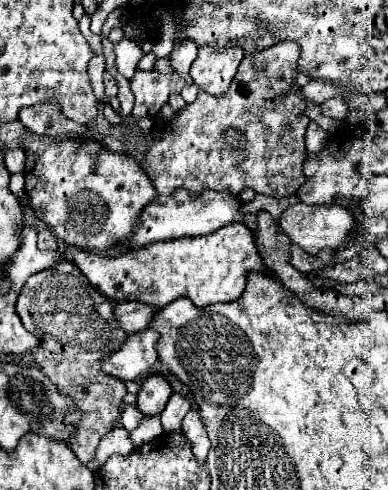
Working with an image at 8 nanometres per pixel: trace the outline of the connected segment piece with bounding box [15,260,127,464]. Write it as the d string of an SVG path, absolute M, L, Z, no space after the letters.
M61 260L57 266L41 270L25 282L15 308L23 326L39 340L31 350L37 366L77 406L77 410L67 416L67 422L77 426L69 444L75 456L87 464L95 456L95 446L101 436L107 434L119 418L123 396L127 394L123 380L111 378L101 370L101 360L107 352L119 348L127 338L115 322L115 302L99 294L75 264Z

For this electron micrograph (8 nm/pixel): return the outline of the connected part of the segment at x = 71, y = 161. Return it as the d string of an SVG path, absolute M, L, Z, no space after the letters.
M23 138L21 142L25 144L27 154L23 176L25 192L29 196L29 202L33 202L31 210L41 222L45 222L53 230L55 238L83 252L105 252L115 248L121 240L127 240L131 232L139 226L141 210L157 198L157 190L151 178L131 156L115 154L97 140L65 138L61 142L41 142L33 138Z

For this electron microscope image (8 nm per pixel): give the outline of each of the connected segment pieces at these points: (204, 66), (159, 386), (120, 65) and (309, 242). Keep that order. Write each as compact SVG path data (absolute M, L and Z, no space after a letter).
M200 46L197 60L189 70L191 80L199 90L211 96L223 96L237 74L241 58L243 50L239 46L227 46L225 50L217 52L207 46Z
M151 374L141 384L141 390L137 394L137 408L145 416L159 416L171 394L171 384L161 374Z
M123 36L121 42L115 46L115 68L125 78L133 78L133 74L137 72L137 62L141 58L143 58L143 52L139 42L129 36Z
M295 204L289 206L283 216L281 216L281 228L283 232L291 238L293 244L299 244L305 252L309 254L317 254L323 248L335 248L341 242L345 242L345 238L351 234L351 230L355 230L355 218L351 216L351 212L339 204L333 206L307 206L307 204Z

